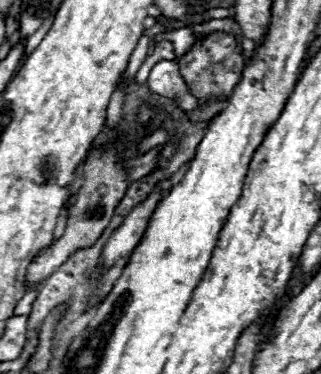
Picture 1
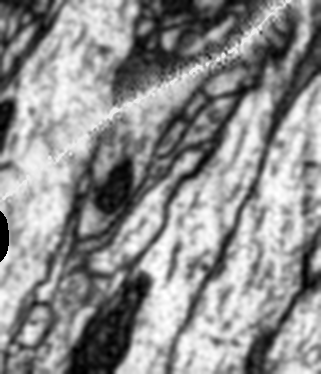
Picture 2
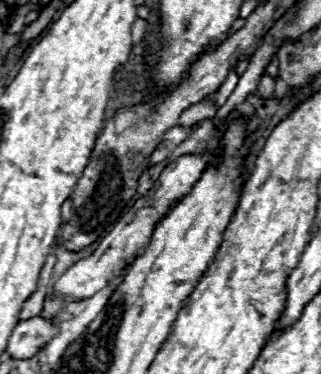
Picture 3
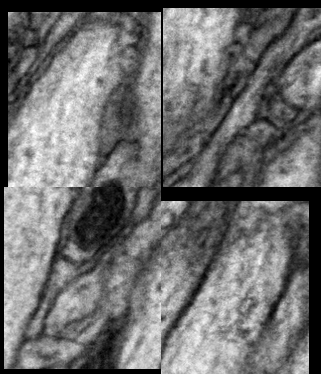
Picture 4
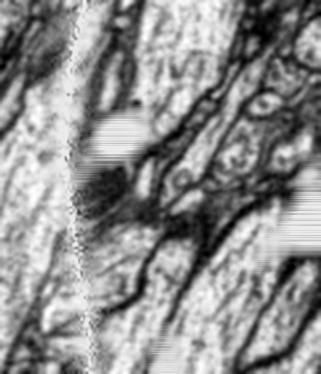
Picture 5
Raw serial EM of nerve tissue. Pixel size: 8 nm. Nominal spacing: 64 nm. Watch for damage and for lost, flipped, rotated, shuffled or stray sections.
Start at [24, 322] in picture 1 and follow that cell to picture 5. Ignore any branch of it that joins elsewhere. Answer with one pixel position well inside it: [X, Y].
[64, 347]

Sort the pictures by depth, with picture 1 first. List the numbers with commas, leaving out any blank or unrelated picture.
1, 2, 3, 4, 5

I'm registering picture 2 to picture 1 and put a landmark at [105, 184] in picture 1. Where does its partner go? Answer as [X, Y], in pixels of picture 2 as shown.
[120, 169]

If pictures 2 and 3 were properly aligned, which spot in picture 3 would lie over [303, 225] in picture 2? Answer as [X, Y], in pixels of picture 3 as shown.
[288, 242]

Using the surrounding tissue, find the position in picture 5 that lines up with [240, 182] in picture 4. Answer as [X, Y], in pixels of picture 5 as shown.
[243, 151]

